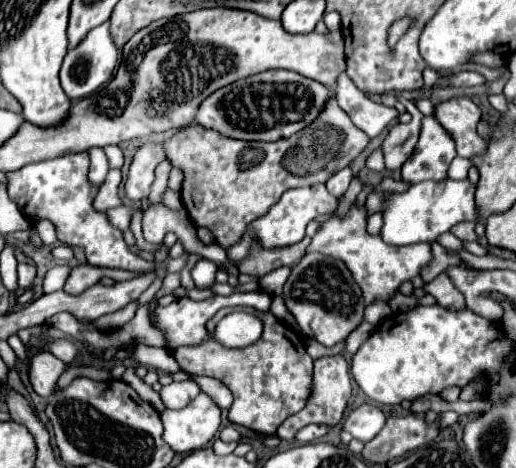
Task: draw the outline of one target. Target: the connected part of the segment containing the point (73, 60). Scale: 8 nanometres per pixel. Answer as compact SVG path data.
M104 23L92 29L88 37L78 47L68 51L68 55L64 57L64 63L60 69L60 81L62 81L64 93L74 101L90 97L94 91L98 91L102 85L106 85L112 79L116 63L118 63L118 49L110 37L108 23Z

